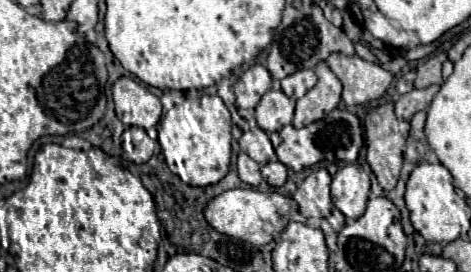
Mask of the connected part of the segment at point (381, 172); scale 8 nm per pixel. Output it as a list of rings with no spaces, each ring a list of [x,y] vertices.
[[[387,102],[383,106],[373,108],[365,116],[363,128],[365,128],[365,144],[367,144],[367,162],[373,168],[381,188],[393,190],[399,180],[399,172],[401,172],[401,164],[403,164],[403,146],[406,143],[410,123],[399,120],[393,112],[393,102]]]

